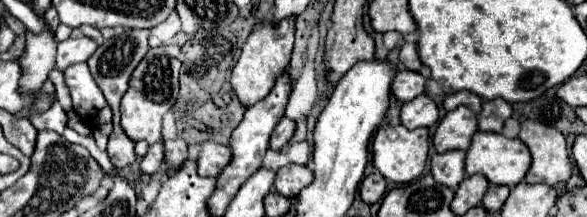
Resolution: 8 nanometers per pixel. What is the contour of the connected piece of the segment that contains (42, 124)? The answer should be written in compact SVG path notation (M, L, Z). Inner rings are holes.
M54 98L54 104L44 114L30 116L30 122L32 122L32 126L36 126L36 130L54 130L58 134L64 132L66 120L68 120L66 112L60 108L60 104L58 104L56 98Z

